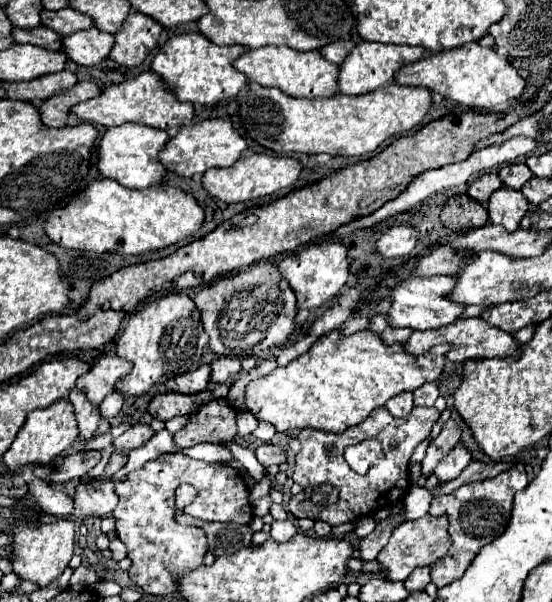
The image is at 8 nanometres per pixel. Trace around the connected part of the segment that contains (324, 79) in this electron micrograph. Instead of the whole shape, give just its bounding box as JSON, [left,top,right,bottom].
[234,46,340,98]

